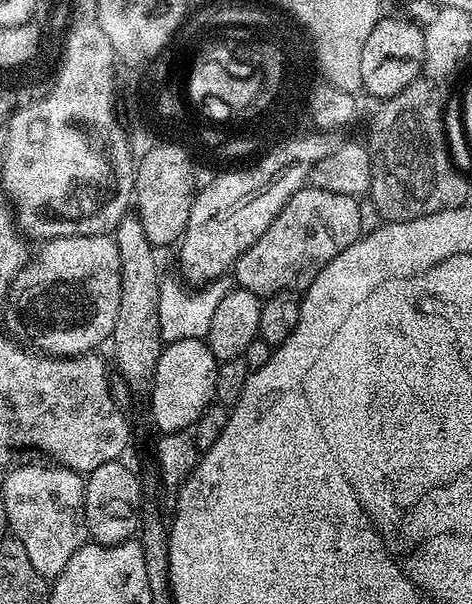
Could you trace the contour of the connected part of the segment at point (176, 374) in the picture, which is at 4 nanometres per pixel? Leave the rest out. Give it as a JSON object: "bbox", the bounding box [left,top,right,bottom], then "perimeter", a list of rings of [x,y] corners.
{"bbox":[150,339,218,435],"perimeter":[[[183,339],[167,344],[158,357],[150,388],[152,419],[157,432],[169,435],[195,428],[198,417],[202,417],[207,407],[213,406],[217,377],[218,360],[204,339]]]}

